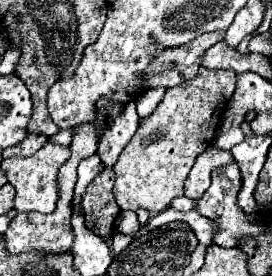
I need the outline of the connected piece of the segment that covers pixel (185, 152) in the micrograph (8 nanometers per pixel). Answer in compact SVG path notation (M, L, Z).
M202 66L196 78L166 90L166 96L160 102L160 106L154 110L152 116L140 120L136 134L126 144L118 162L114 164L114 174L116 174L114 196L116 196L120 210L144 208L148 212L162 212L166 206L170 206L170 202L176 196L184 194L184 182L188 178L188 172L194 166L194 160L204 150L208 150L210 144L214 142L218 126L220 126L220 118L226 110L226 104L230 102L230 98L234 94L234 88L236 88L236 72L234 70L226 70L226 68L210 70L210 68Z

